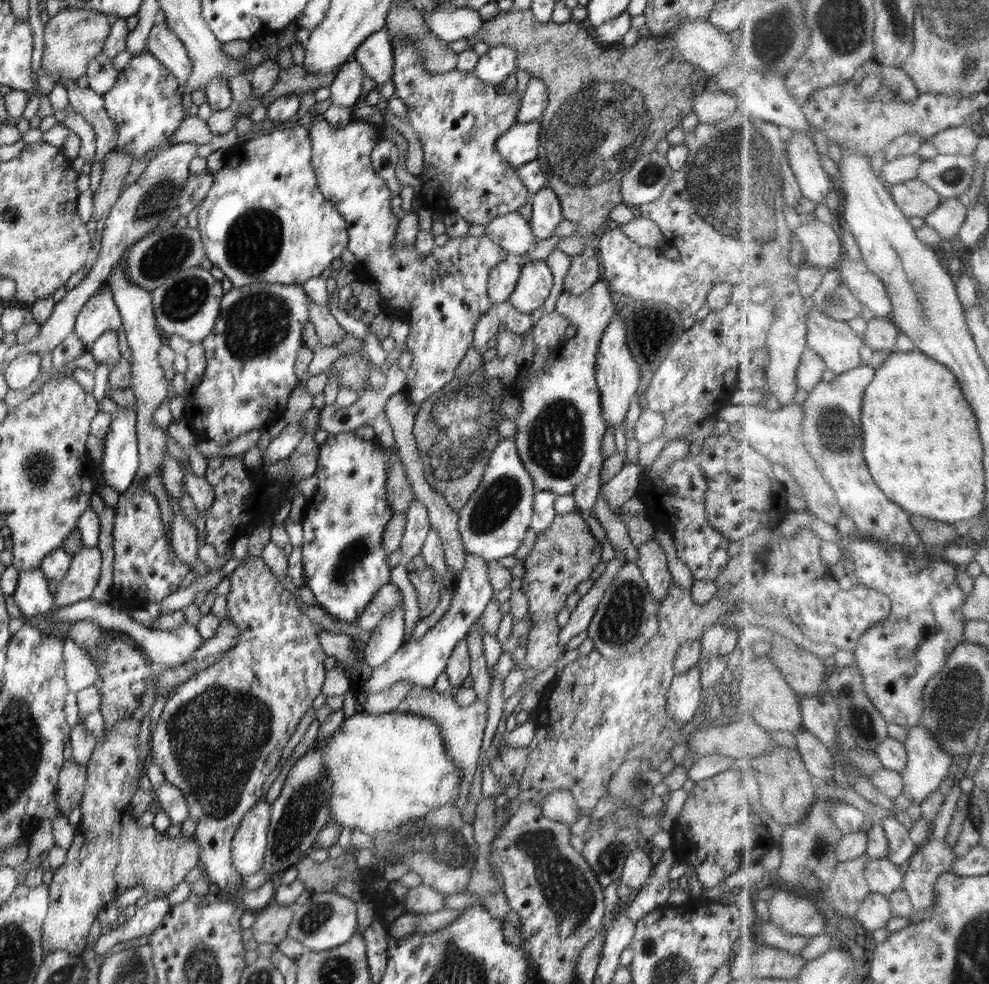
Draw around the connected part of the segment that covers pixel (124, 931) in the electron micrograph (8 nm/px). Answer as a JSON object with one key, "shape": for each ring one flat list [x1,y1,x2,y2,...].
{"shape":[[149,898,148,903,135,910,135,915,125,920,124,927,100,935,95,943,94,950,96,961,98,957,110,950,118,942,130,941,132,938,149,936,163,923,164,915,170,910,171,904,166,898]]}

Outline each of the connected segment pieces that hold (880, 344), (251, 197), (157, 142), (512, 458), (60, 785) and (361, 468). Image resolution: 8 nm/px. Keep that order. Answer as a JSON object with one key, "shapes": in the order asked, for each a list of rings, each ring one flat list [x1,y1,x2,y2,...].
{"shapes":[[[875,316,867,324,865,332,866,345,869,345,874,352,887,350,891,354,899,348,899,336,901,328,891,318]],[[296,124,294,128,261,132,239,147,240,157,235,165,226,164,213,175,211,189,199,206,198,230,206,258,224,272,234,288,256,283,302,285,309,278,320,276,347,248,348,234,345,218,318,188,311,164,309,131]],[[147,50,135,54,120,71,114,88,103,97,110,119,116,123,118,142,115,152,130,153,134,161,142,159,152,148,160,147,178,131,184,119,182,95,185,86]],[[498,438,497,445,490,453,480,486,459,511,458,532,466,553,481,556,487,563,514,555,531,530,534,495,537,490,513,439]],[[71,758,64,761,57,780,55,794,61,814,68,814,79,805,82,798,87,775,87,767,79,765]],[[355,431,341,432,335,435,328,435,327,440,319,445,317,454,316,478,318,478,318,487,315,493,307,499,307,507,304,510,304,517,301,519,303,528,302,542,302,562,304,564,304,587,309,588,316,597,316,602,323,611,331,616,336,622,344,621,346,623,356,623,356,619,362,615,362,611,370,605,370,601,382,586,390,583,391,571,388,566,388,552,383,547,382,535,387,522,392,518,394,511,387,501,387,474,389,474,389,458,382,447,376,444,376,440,364,440,358,437]]]}

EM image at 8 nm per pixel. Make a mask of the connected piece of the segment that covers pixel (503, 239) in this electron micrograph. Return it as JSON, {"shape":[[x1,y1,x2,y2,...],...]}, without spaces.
{"shape":[[518,211,498,216,486,225,486,233,492,242,511,256,530,252,537,245,531,224]]}

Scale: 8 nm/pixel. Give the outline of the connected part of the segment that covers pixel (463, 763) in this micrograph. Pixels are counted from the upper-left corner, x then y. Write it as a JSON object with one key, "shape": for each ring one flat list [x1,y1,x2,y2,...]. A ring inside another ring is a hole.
{"shape":[[413,685,404,703,400,706,399,711,428,718,440,728,442,736,445,738,447,753,456,763,456,766,461,768,461,773,463,774,461,793,457,796,456,802,456,805,460,809,465,808,468,804,470,785,476,770,476,762,480,758,482,738,488,720,488,706,489,702,486,702,486,699,475,699,473,704,460,708,456,705,456,700,452,699,452,696,444,697,443,695,439,695,436,689,434,689,434,685,430,687]]}

